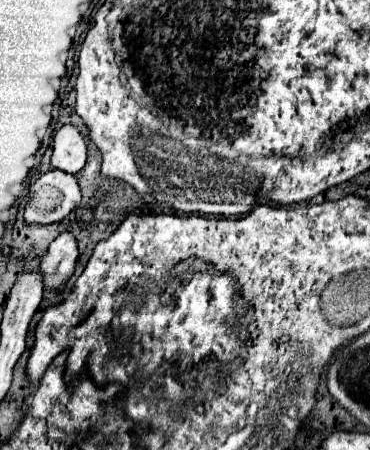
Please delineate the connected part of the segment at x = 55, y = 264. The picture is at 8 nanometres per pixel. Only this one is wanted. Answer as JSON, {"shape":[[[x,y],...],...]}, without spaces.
{"shape":[[[70,231],[60,233],[48,247],[44,259],[40,261],[40,275],[44,291],[60,293],[68,279],[74,275],[74,265],[78,257],[78,243]]]}

